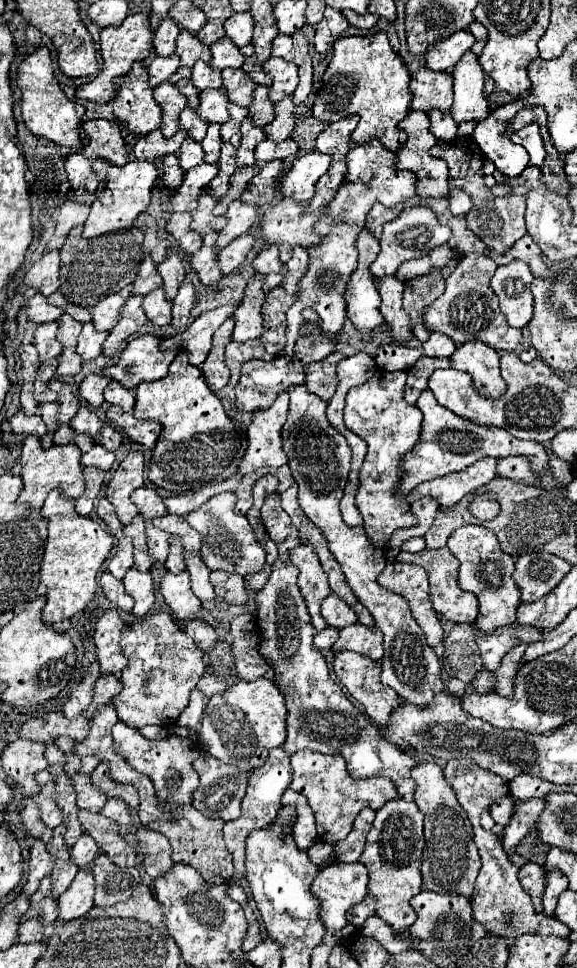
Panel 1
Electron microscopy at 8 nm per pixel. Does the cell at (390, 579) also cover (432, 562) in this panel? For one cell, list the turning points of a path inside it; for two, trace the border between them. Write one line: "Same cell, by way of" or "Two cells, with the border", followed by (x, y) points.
Two cells, with the border (395, 560), (402, 563), (416, 564), (417, 566), (423, 567), (427, 571), (433, 608), (435, 609), (435, 612), (441, 617)

